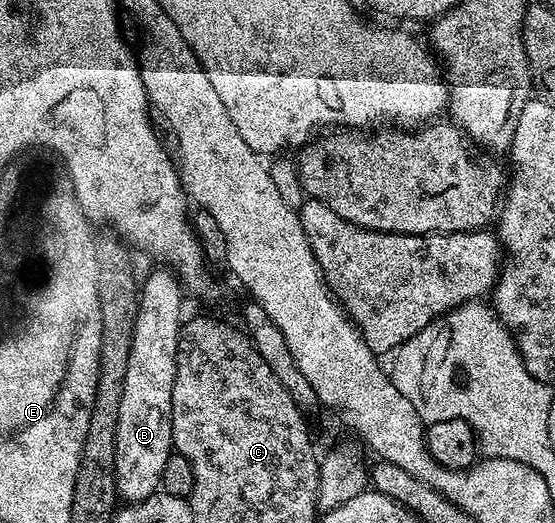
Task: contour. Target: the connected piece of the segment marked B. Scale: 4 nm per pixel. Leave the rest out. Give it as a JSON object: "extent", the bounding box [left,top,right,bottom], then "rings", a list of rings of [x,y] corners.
{"extent":[115,271,185,502],"rings":[[[162,271],[153,273],[145,282],[143,280],[138,293],[135,332],[117,413],[115,490],[123,502],[144,500],[160,491],[162,471],[173,453],[173,382],[181,331],[179,311],[183,308],[185,292],[173,272]]]}

